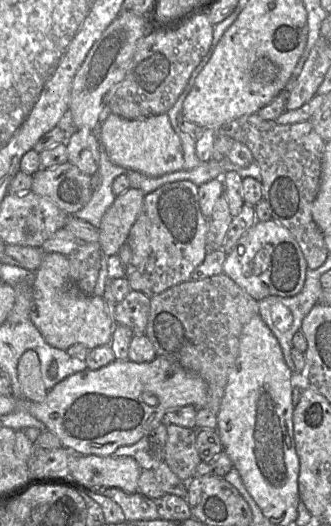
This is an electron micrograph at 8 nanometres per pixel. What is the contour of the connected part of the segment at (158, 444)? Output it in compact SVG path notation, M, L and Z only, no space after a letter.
M162 422L135 444L121 446L112 455L115 457L133 457L141 470L154 470L164 461L166 441L167 425Z

